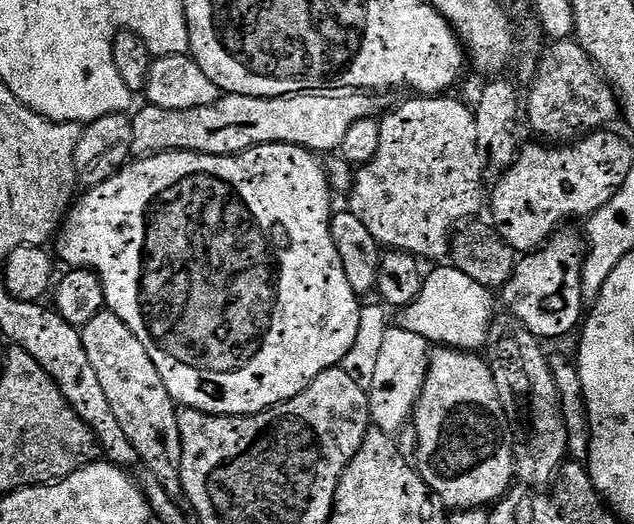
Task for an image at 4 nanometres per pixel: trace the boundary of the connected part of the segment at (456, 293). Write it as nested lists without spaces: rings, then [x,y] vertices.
[[[453,264],[442,265],[446,266],[438,270],[438,290],[423,289],[416,300],[401,307],[400,325],[408,332],[416,332],[416,336],[426,336],[430,340],[438,334],[437,345],[442,348],[481,351],[487,345],[490,327],[496,318],[495,295],[476,284],[476,280],[462,277]]]

